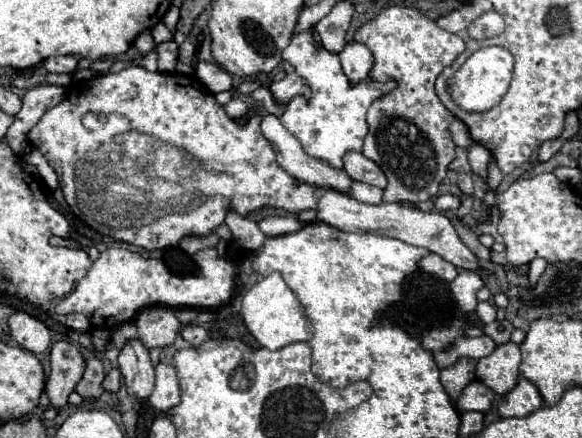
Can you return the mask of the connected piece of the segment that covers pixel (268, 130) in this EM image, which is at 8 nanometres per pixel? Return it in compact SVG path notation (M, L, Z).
M265 115L263 117L263 123L261 123L261 131L263 135L267 137L267 141L273 145L275 153L277 153L277 163L289 173L293 175L295 179L299 181L305 181L309 185L315 185L315 187L325 187L325 189L333 189L333 191L339 191L339 193L345 193L349 195L349 185L351 185L351 177L343 171L343 169L337 169L333 165L325 165L325 161L317 161L317 157L309 157L305 153L305 149L301 149L301 143L297 141L297 137L293 137L277 117L273 115Z

